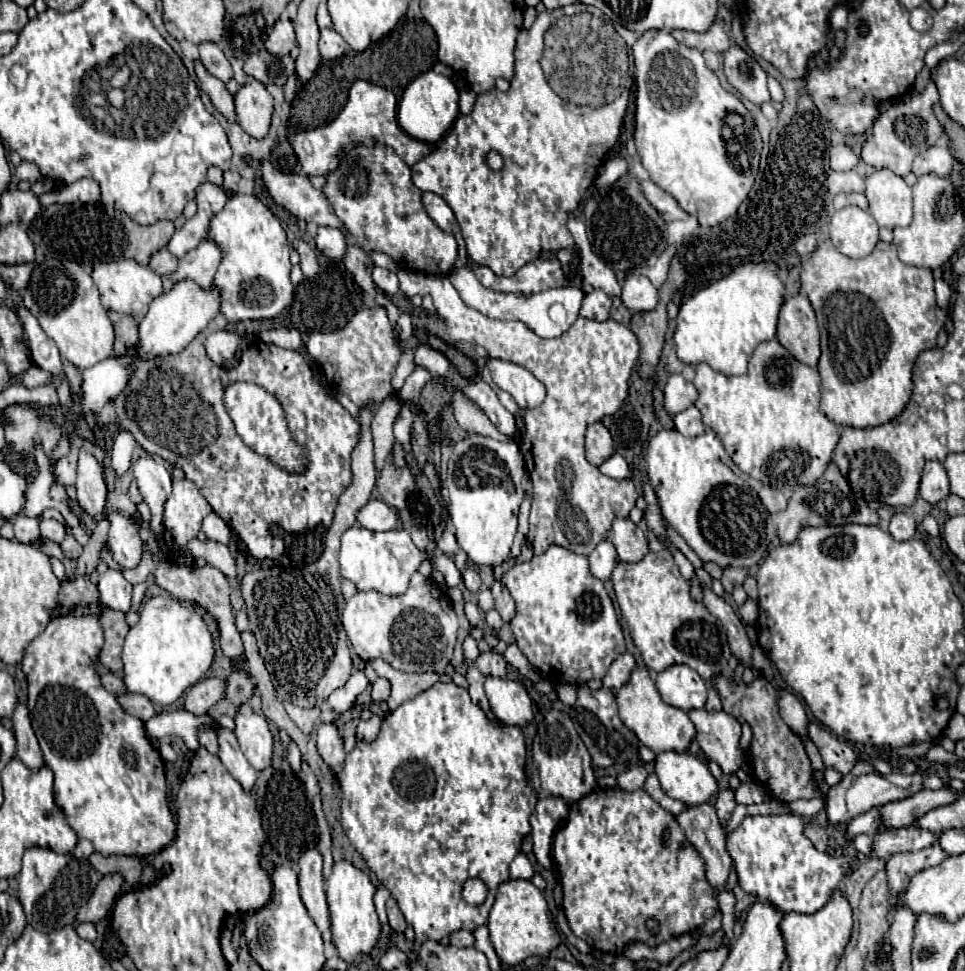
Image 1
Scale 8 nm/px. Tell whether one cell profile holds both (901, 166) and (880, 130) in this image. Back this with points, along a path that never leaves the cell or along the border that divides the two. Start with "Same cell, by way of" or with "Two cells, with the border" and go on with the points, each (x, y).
Same cell, by way of (904, 158)

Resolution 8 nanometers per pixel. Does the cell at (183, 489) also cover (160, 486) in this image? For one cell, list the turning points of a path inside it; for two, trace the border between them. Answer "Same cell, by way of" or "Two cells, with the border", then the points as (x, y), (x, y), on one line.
Two cells, with the border (165, 529), (165, 526), (163, 525), (163, 505), (166, 503), (166, 500), (171, 496), (171, 491), (173, 491), (173, 481)

